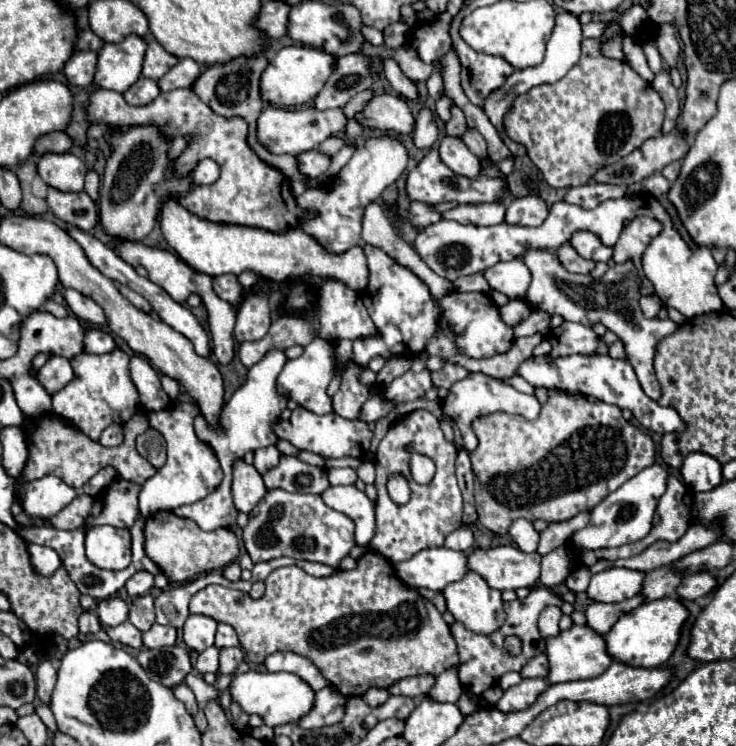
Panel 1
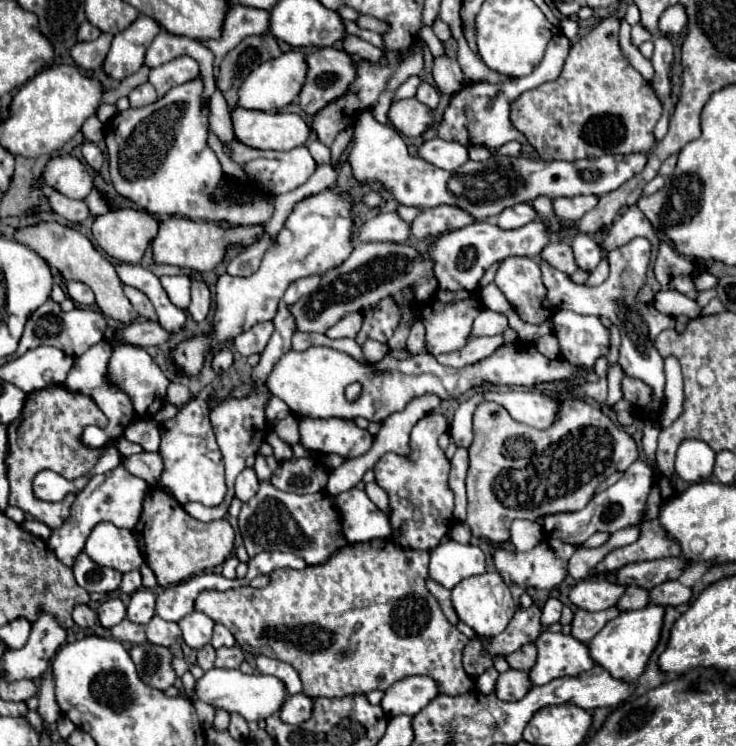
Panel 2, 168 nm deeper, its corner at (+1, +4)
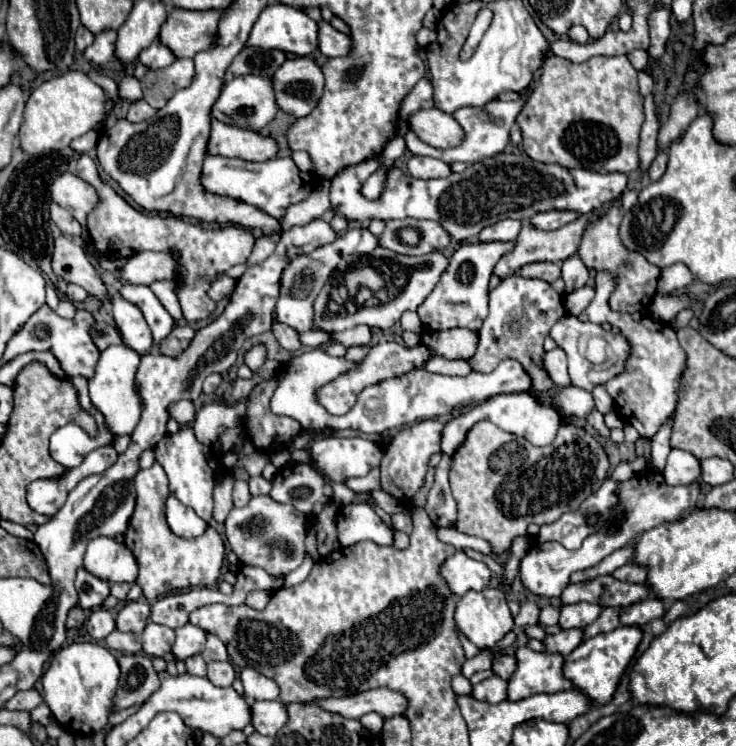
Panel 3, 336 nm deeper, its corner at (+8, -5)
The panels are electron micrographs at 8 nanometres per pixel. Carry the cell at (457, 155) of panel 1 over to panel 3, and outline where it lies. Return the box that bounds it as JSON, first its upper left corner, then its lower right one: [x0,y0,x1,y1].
[407,156,451,180]

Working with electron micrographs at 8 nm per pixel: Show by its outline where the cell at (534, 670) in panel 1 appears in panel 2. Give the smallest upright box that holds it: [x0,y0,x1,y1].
[506,643,538,671]

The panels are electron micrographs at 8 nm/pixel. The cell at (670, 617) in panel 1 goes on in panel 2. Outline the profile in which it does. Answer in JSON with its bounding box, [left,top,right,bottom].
[588,605,664,683]

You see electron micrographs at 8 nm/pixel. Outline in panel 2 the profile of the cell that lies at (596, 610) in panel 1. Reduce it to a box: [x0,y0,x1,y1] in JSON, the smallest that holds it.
[570,607,620,643]

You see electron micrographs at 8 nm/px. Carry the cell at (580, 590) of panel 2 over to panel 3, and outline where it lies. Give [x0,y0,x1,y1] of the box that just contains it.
[561,602,601,628]

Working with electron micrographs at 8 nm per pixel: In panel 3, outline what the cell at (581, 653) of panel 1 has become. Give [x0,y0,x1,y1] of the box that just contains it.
[507,646,573,700]

